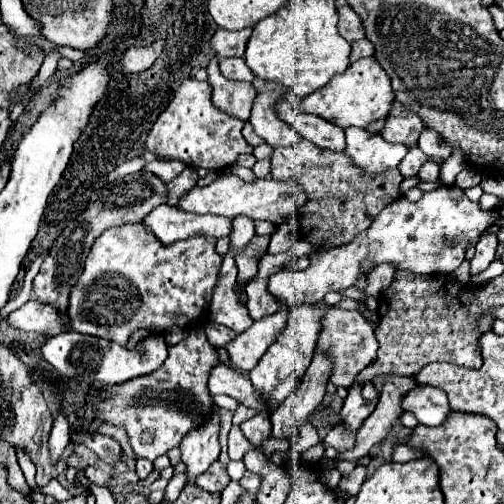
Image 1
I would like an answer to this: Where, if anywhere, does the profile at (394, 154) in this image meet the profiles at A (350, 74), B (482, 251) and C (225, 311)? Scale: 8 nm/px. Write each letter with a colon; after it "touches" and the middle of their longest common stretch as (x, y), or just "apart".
A: touches (355, 127)
B: apart
C: apart

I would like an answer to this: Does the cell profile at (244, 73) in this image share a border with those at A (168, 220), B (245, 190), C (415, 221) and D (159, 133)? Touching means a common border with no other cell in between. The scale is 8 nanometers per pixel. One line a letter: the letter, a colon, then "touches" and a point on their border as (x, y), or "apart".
A: apart
B: apart
C: apart
D: apart

